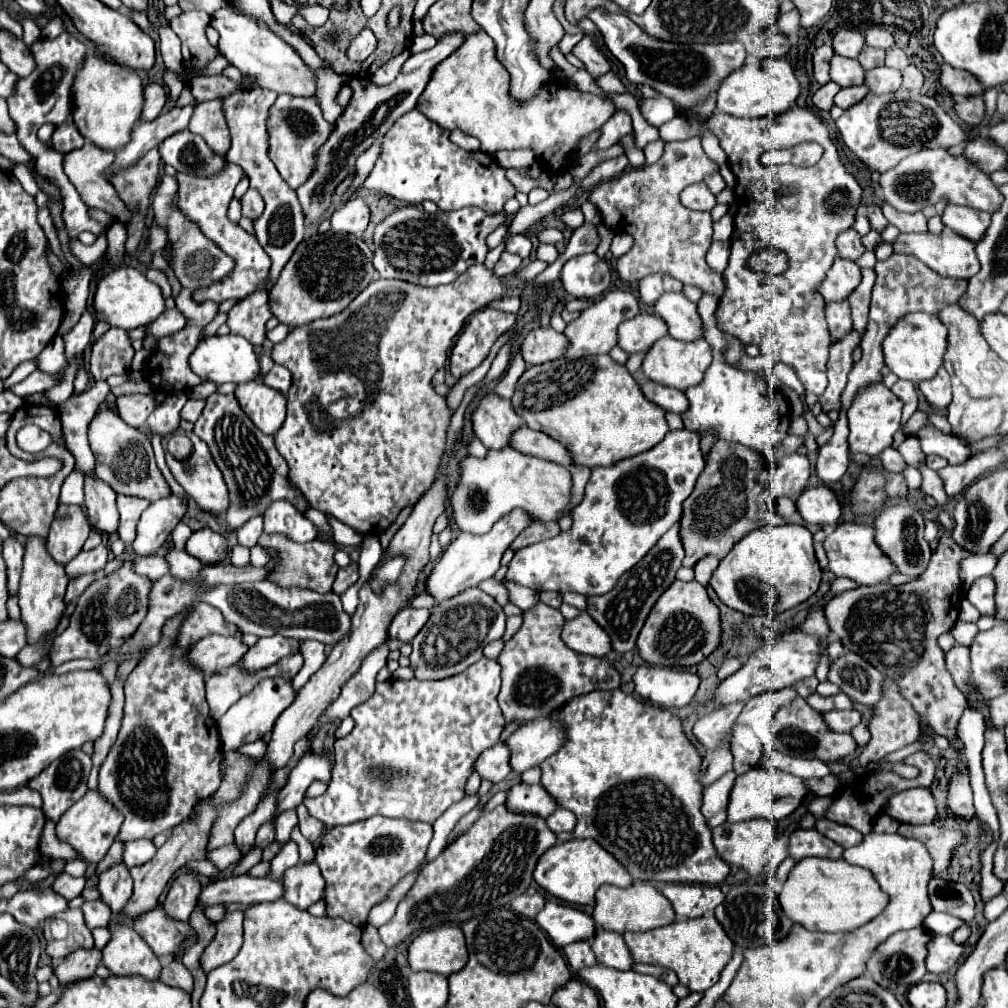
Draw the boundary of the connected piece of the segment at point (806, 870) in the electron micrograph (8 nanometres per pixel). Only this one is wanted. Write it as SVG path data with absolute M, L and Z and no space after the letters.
M802 858L790 870L778 898L784 914L812 932L850 932L886 908L886 894L882 894L872 874L850 866L844 858Z

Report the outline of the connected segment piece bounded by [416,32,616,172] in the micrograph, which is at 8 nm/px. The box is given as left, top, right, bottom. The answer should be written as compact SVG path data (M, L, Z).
M486 32L468 34L464 46L460 46L446 62L434 68L434 74L418 98L416 108L446 130L462 130L476 136L486 154L514 148L534 148L536 160L548 172L560 172L576 162L574 144L578 138L598 130L614 112L614 104L606 98L570 90L568 86L554 82L554 94L550 86L542 86L540 94L524 106L514 104L508 98L508 72L496 60L494 42Z

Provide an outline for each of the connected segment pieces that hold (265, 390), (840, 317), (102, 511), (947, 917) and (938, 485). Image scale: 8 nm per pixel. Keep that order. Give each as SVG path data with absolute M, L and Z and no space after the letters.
M246 382L236 388L236 398L246 416L264 432L274 436L286 416L286 396L262 382Z
M832 302L832 304L828 304L826 306L826 320L828 320L828 330L830 330L832 344L840 342L852 330L848 302Z
M86 478L84 486L84 508L90 526L96 530L116 536L118 534L118 510L116 510L116 494L106 486L100 478Z
M932 912L926 918L924 924L932 934L952 934L956 928L964 926L964 922L960 918L954 918L952 914L940 914L940 912Z
M922 466L922 476L924 476L924 482L922 482L922 490L932 496L936 500L936 504L940 508L944 508L948 504L948 496L942 488L942 480L938 480L938 474L926 466Z

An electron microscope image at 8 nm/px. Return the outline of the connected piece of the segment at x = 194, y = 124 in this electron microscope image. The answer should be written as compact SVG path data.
M208 100L208 102L198 102L194 106L188 130L192 134L198 134L206 140L206 144L216 152L216 154L226 154L230 148L230 134L226 130L226 120L222 118L222 104L220 100Z

